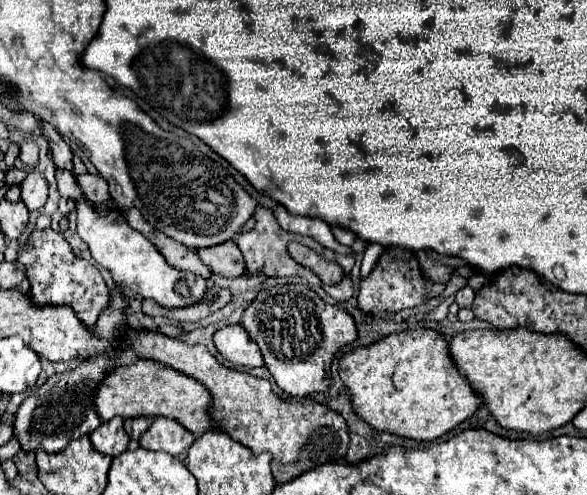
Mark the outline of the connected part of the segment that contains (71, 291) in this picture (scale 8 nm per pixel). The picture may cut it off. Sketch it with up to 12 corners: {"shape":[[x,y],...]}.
{"shape":[[52,228],[18,250],[38,306],[94,328],[108,286]]}

